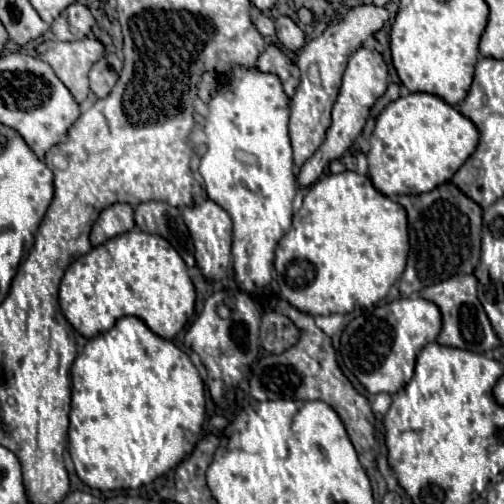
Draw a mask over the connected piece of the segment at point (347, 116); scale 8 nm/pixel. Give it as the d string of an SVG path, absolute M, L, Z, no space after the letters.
M357 50L351 58L349 58L349 64L347 64L347 76L343 76L343 84L341 84L341 90L339 90L339 96L333 104L333 112L331 112L331 126L327 128L325 132L325 140L323 144L317 148L317 152L303 164L301 168L301 174L297 178L299 186L309 186L313 184L323 168L339 158L345 150L349 150L353 146L353 142L357 140L357 136L363 132L363 126L369 118L369 112L371 112L371 106L377 102L379 96L383 96L387 90L387 64L383 62L381 54L377 50Z

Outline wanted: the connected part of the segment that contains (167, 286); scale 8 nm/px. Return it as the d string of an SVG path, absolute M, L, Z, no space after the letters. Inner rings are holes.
M133 228L79 256L59 284L59 307L69 324L93 338L123 316L141 318L161 338L173 338L194 315L195 288L183 258L161 236Z

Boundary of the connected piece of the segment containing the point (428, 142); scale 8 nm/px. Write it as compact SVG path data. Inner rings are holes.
M415 92L391 102L377 118L367 154L369 176L385 196L423 194L453 178L479 144L477 126L435 94Z

